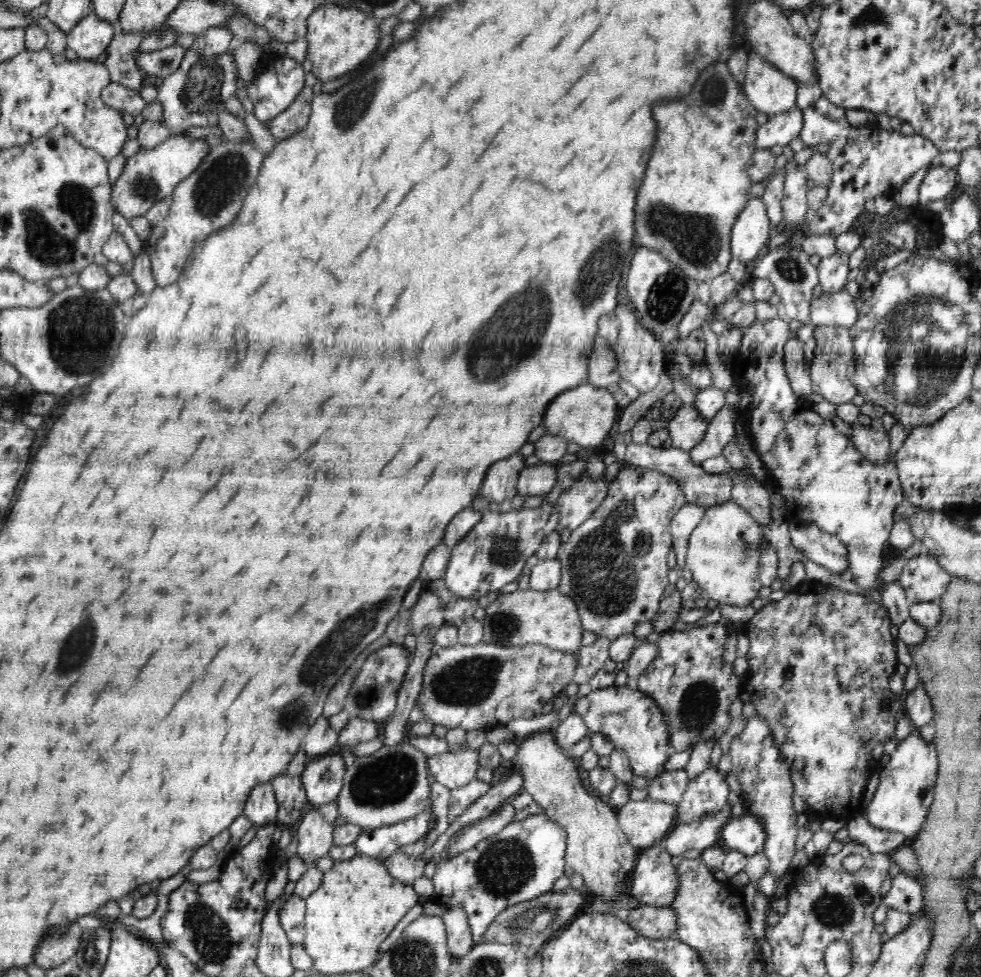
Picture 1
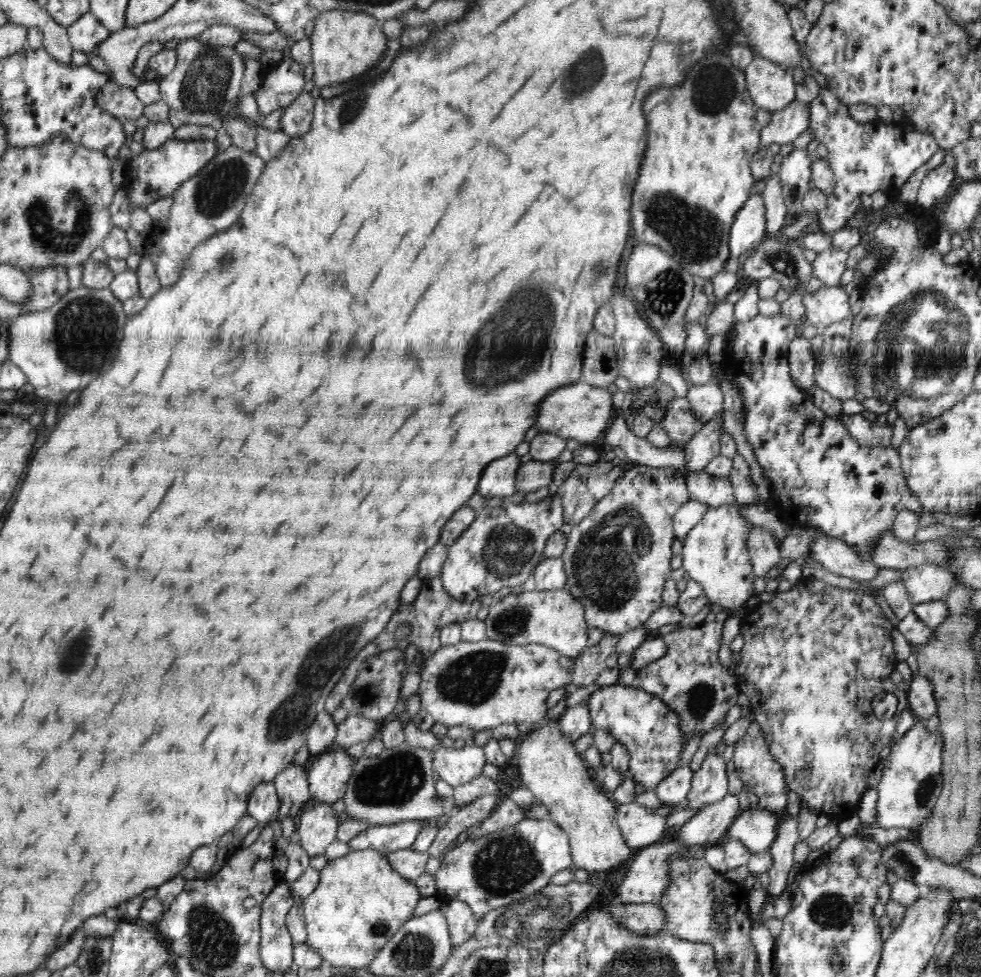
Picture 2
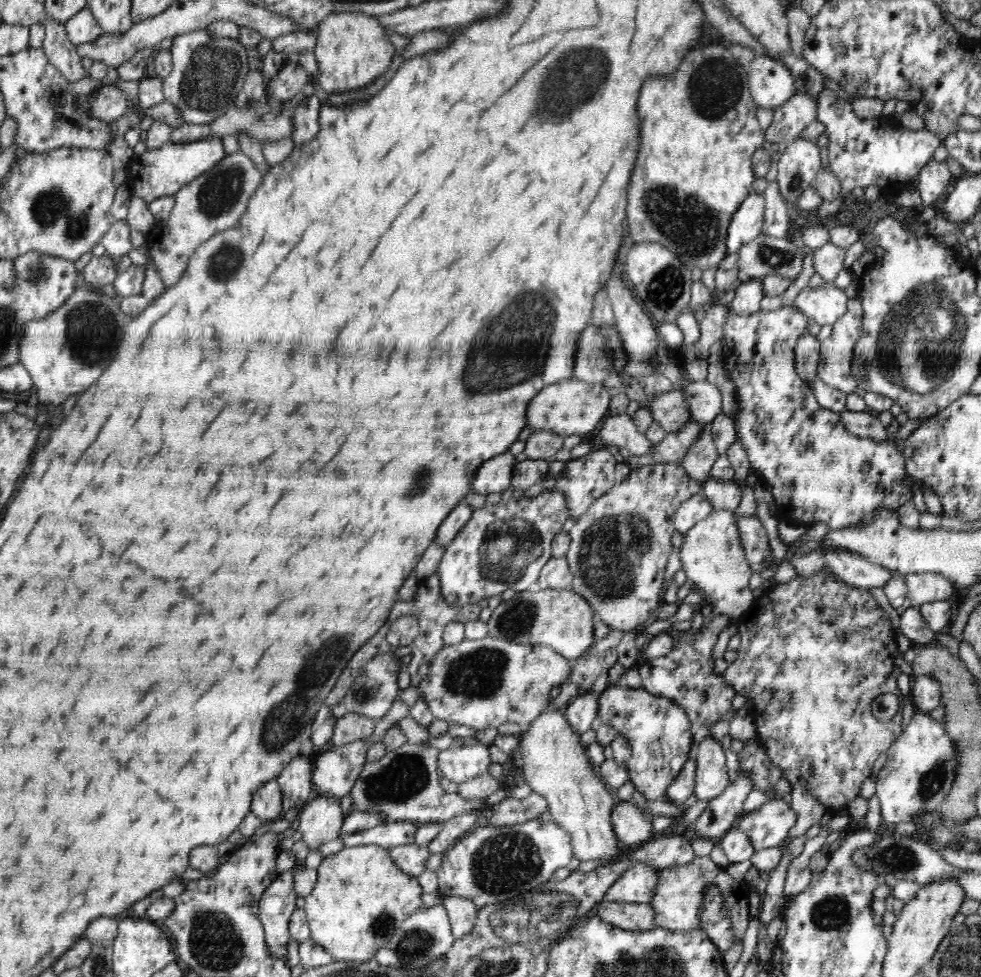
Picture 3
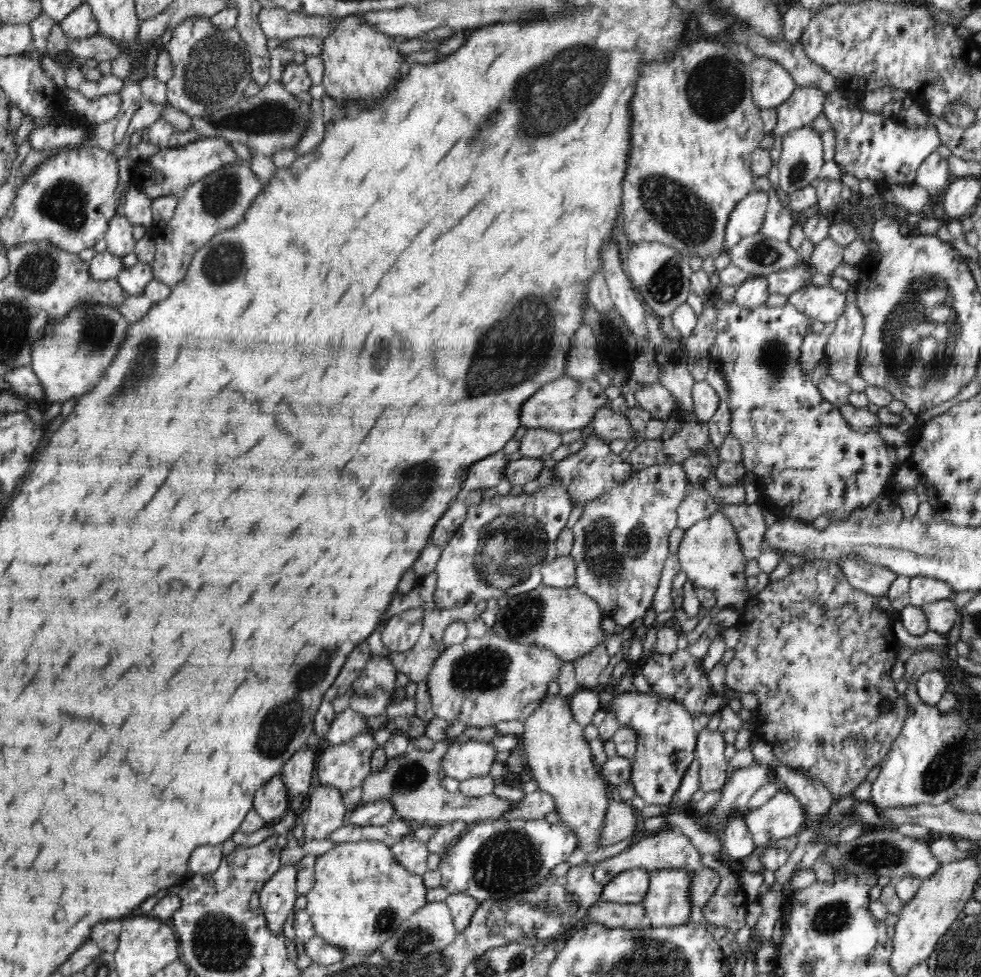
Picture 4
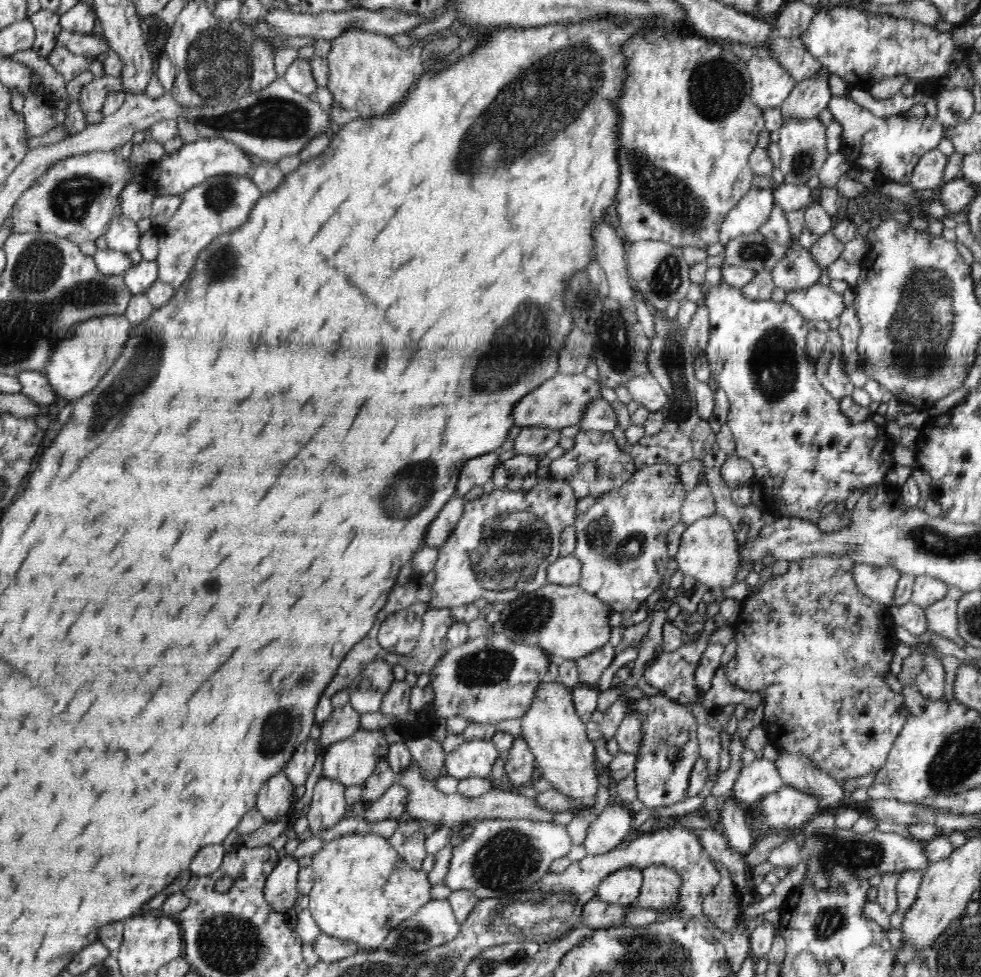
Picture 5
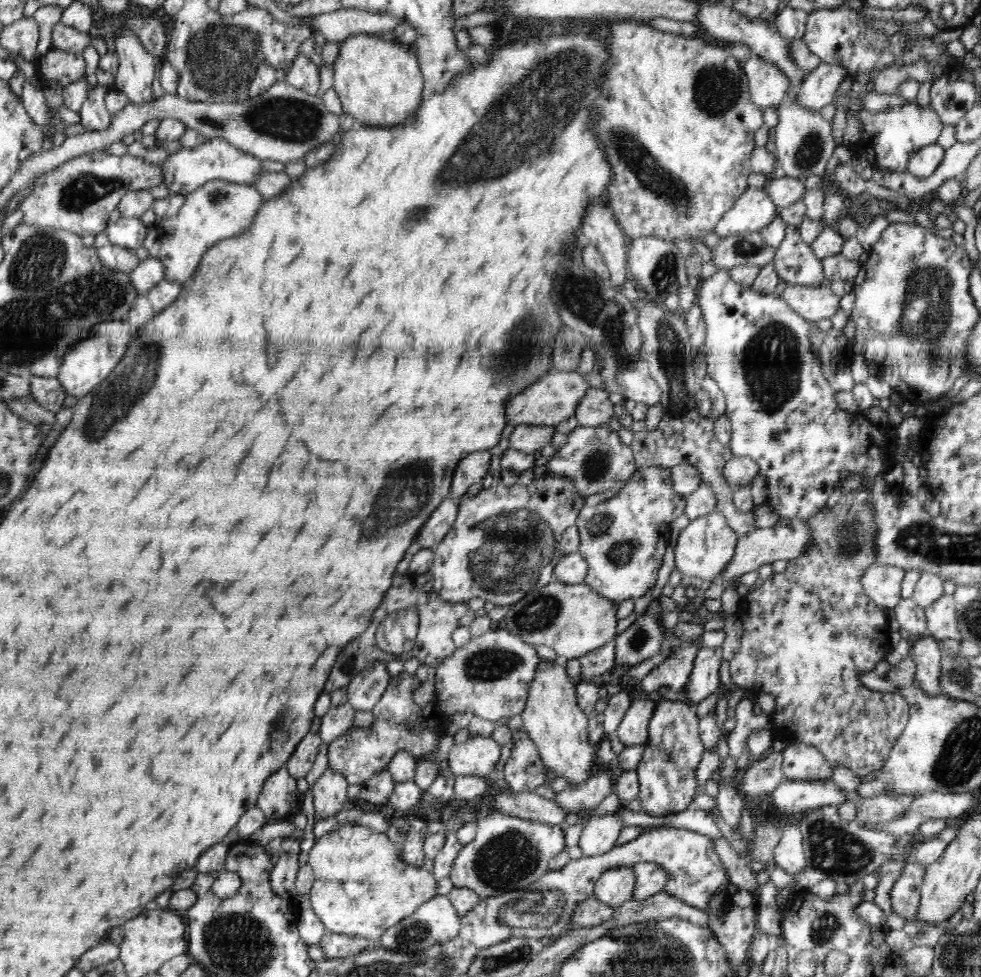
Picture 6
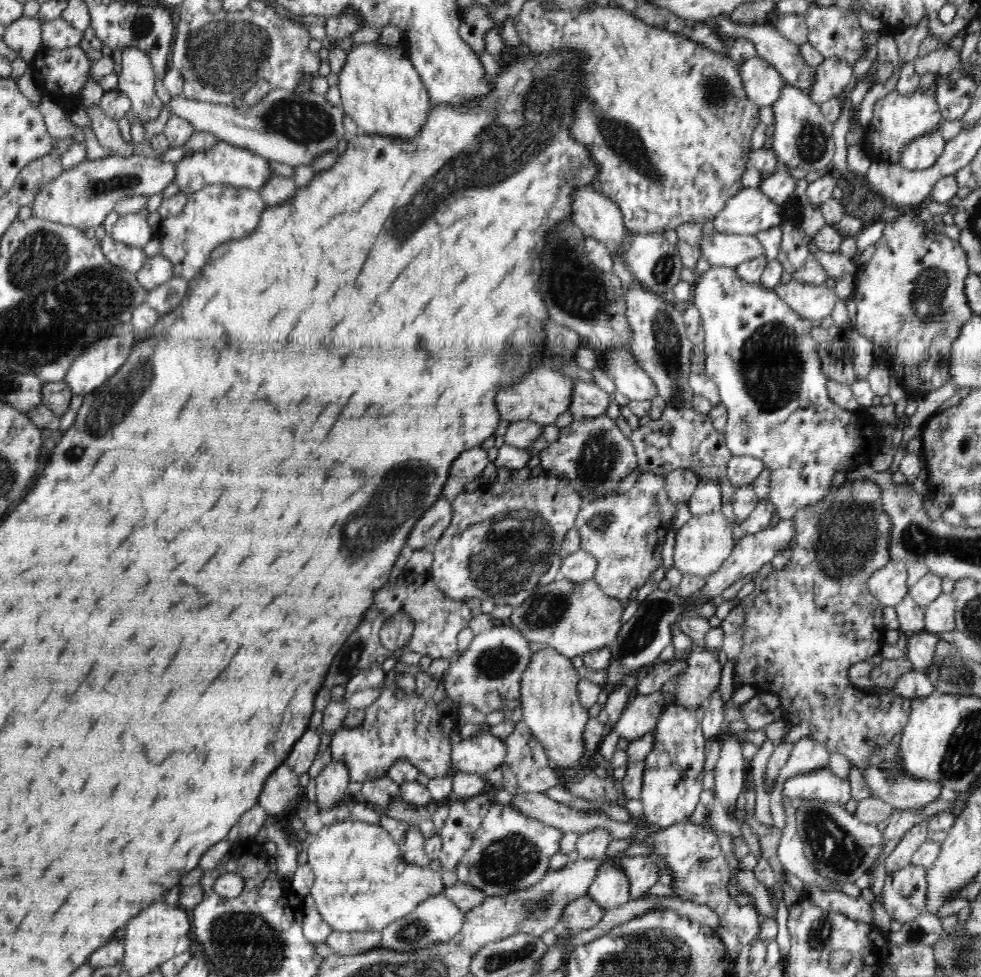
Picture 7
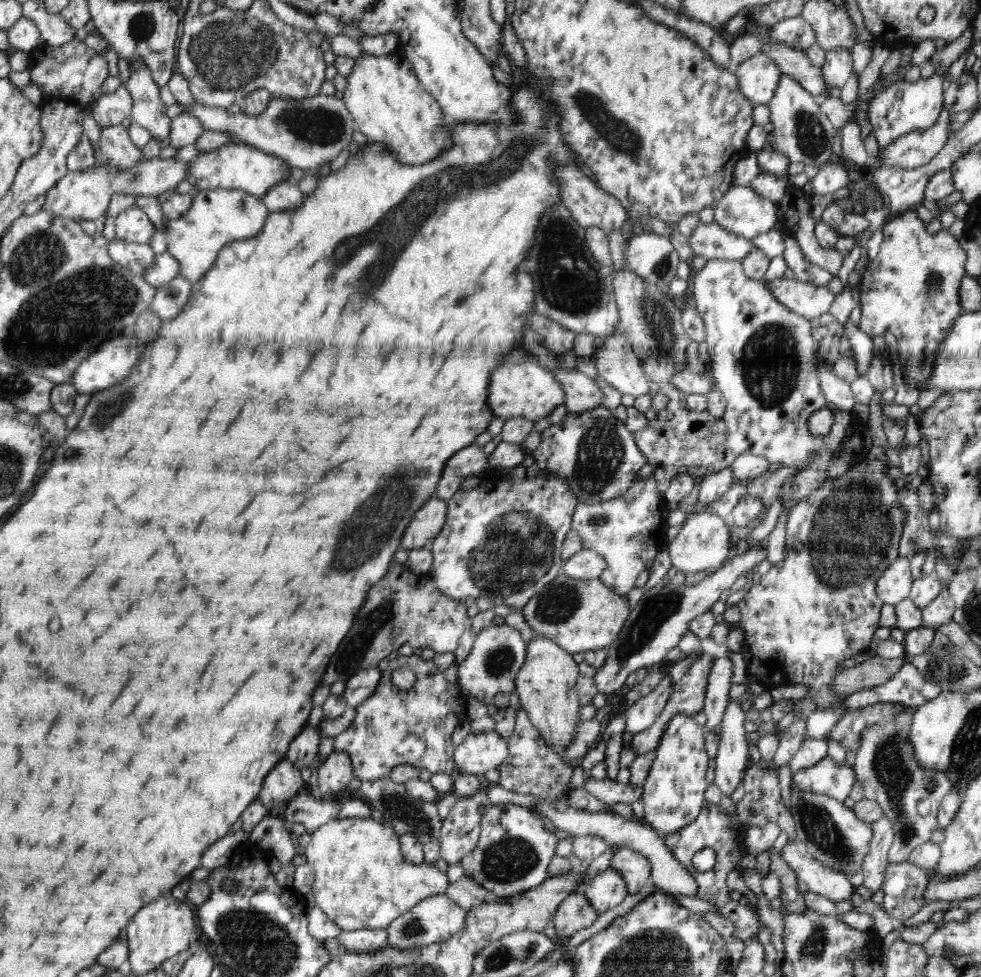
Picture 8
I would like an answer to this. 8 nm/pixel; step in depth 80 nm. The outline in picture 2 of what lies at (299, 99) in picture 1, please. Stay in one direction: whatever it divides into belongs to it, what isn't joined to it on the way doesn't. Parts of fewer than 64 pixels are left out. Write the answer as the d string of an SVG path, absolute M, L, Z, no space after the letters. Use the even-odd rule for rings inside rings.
M311 92L300 93L284 110L280 130L290 137L301 137L308 132L313 118L315 100Z

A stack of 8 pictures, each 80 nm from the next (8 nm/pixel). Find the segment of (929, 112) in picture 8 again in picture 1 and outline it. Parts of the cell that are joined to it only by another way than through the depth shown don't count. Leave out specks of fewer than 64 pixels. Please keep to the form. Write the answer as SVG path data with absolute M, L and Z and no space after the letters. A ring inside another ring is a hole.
M824 96L801 111L803 127L799 137L805 147L814 148L819 142L829 143L826 156L833 167L827 199L822 206L815 207L812 220L808 220L806 226L808 234L836 237L850 232L854 220L866 210L864 204L868 198L897 191L918 170L935 163L940 154L933 142L916 133L905 136L898 131L879 129L874 123L852 126L846 118L845 108L832 104Z

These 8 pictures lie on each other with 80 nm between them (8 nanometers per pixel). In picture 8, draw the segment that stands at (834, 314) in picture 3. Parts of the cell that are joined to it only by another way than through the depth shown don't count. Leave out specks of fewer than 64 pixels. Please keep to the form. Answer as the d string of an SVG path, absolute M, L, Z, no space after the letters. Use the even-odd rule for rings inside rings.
M776 278L772 282L766 281L766 286L775 295L775 298L806 320L818 320L837 298L827 286L816 286L796 278Z

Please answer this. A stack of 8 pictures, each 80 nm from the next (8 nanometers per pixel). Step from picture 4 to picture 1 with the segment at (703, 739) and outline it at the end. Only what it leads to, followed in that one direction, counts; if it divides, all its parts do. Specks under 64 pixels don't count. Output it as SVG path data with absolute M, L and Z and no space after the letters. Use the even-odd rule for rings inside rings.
M709 764L708 768L695 780L691 780L677 804L677 822L688 824L700 820L708 814L716 814L728 801L726 778L718 767Z

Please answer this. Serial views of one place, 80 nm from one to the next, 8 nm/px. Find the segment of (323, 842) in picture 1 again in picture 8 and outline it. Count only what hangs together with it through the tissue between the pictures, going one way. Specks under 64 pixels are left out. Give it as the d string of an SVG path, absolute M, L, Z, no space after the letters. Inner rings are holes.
M333 752L327 756L318 770L318 786L321 799L332 799L342 792L354 777L354 767L345 752Z

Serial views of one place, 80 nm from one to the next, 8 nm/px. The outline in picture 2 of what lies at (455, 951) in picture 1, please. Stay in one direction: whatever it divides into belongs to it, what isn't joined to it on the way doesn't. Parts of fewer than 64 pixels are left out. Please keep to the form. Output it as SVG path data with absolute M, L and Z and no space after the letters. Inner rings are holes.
M450 900L442 902L440 909L446 917L453 946L458 946L474 936L477 920L468 904Z

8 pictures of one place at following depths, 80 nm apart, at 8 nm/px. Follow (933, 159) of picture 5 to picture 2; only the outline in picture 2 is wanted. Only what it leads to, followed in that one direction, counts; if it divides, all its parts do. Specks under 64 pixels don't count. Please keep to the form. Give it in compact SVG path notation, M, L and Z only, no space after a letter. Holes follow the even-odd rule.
M942 163L924 176L916 203L922 207L933 206L938 200L942 200L950 192L950 188L957 183L958 176L955 175L955 170Z

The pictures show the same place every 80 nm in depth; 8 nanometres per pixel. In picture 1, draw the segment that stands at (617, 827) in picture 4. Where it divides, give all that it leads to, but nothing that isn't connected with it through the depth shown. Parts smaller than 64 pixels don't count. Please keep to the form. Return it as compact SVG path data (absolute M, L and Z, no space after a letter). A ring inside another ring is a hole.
M651 799L628 801L616 809L617 819L630 845L639 851L662 841L676 825L677 806Z

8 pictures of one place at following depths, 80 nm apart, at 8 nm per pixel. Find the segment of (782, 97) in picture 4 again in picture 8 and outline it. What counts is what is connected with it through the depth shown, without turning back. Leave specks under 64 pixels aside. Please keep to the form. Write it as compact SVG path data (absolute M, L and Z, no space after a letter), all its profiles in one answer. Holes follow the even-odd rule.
M758 52L736 68L734 74L747 100L764 105L772 101L782 76L777 66L770 57Z

